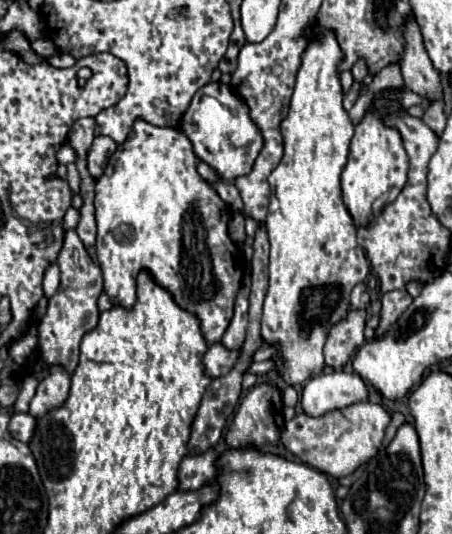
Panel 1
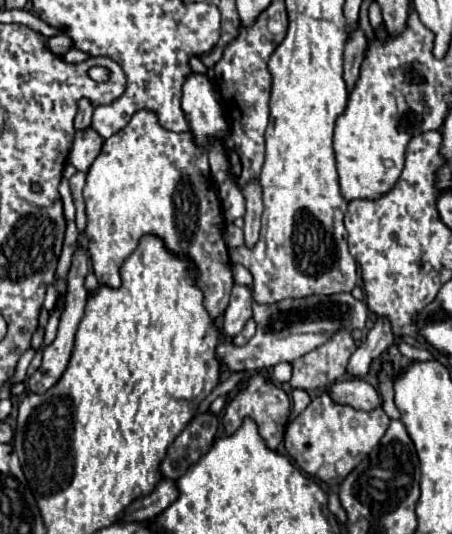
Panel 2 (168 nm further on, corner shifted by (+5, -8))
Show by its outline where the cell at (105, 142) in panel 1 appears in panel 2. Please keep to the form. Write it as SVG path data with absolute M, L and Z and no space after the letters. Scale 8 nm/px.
M93 128L77 130L73 148L69 152L69 164L73 164L81 172L87 172L89 164L93 164L93 160L97 158L97 152L101 152L101 144L103 138Z

